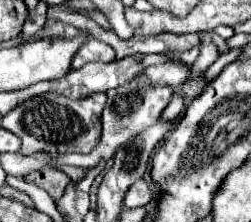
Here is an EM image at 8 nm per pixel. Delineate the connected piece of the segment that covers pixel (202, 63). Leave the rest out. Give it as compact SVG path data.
M200 33L200 41L202 41L202 53L200 57L190 65L190 75L188 79L198 79L202 77L202 73L216 61L218 57L218 49L216 45L210 41L210 35L208 33Z

